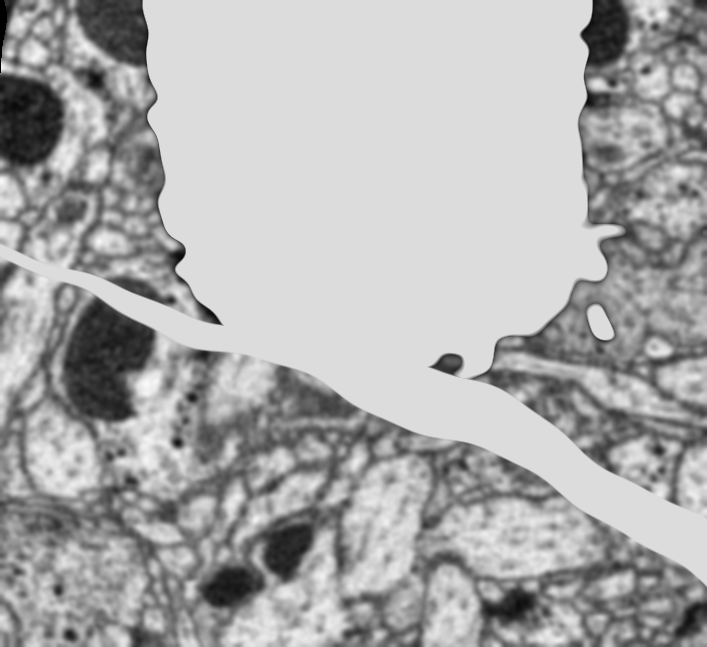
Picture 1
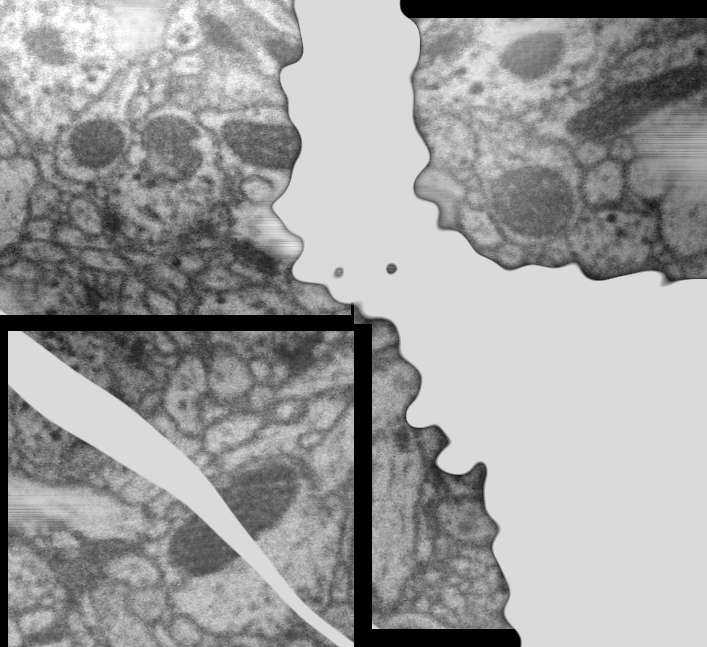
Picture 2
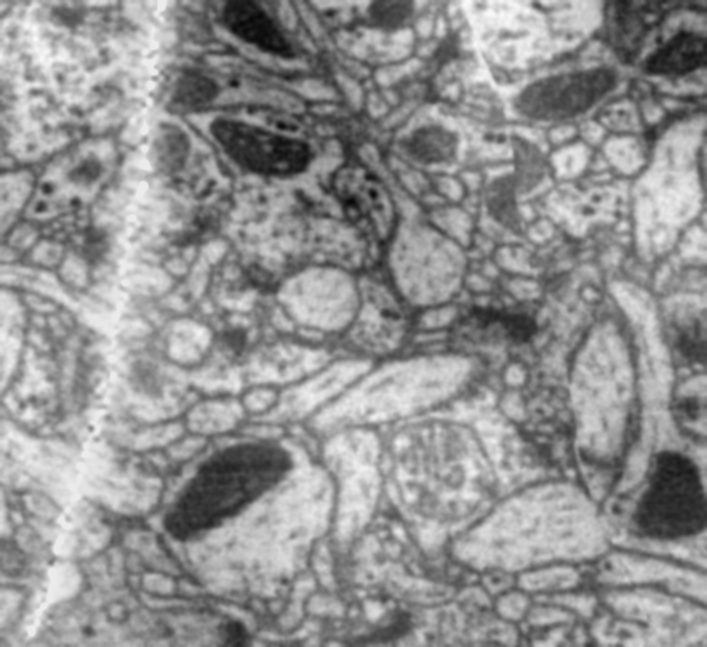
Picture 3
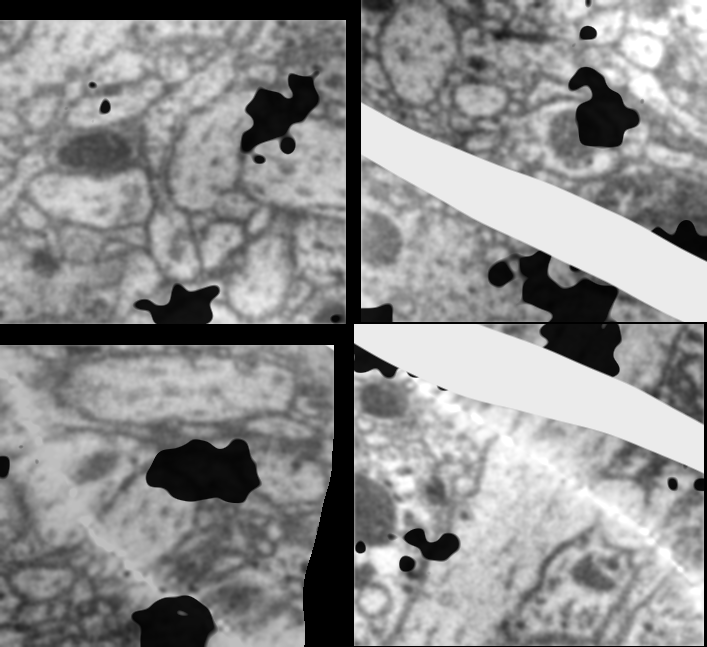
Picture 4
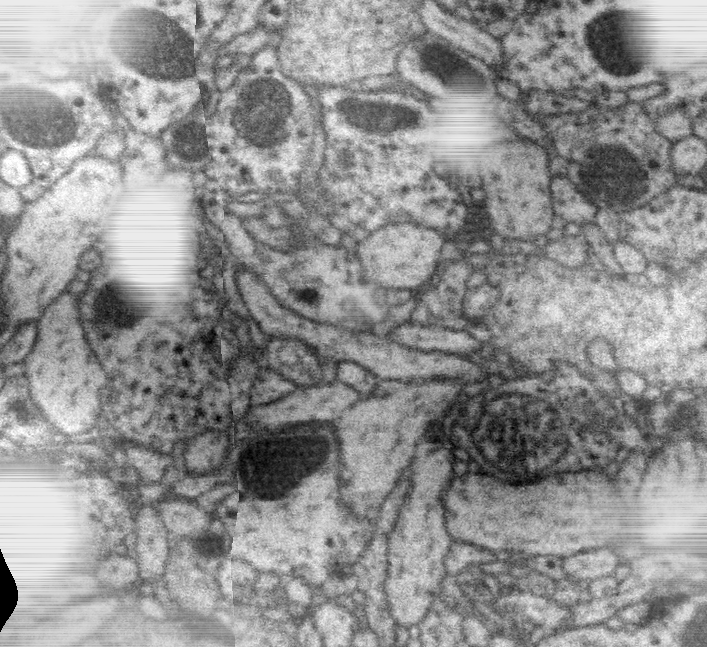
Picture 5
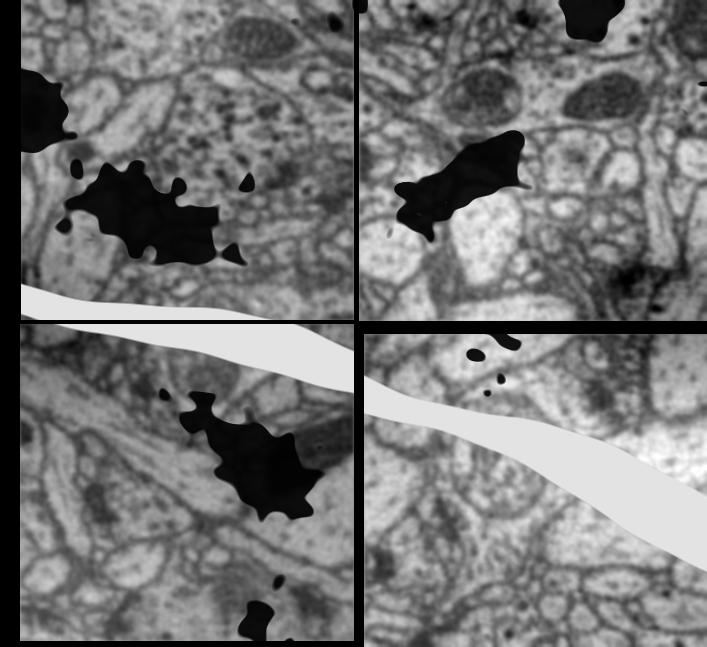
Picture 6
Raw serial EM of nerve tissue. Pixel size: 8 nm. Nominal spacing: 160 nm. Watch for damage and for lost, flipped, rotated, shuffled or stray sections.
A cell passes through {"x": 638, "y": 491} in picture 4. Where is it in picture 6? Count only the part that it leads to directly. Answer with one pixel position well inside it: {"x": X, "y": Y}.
{"x": 390, "y": 249}

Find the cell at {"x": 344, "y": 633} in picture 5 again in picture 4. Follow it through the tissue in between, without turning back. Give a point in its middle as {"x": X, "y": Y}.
{"x": 223, "y": 237}

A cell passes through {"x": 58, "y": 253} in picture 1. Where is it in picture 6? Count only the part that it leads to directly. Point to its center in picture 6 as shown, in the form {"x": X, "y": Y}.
{"x": 86, "y": 109}

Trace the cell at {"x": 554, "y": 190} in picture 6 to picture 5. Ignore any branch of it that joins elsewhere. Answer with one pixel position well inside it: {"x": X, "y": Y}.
{"x": 615, "y": 157}

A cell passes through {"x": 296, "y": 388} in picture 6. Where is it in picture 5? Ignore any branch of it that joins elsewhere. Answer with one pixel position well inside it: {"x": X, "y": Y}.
{"x": 270, "y": 387}

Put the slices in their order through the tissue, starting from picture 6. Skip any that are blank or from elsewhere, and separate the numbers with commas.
6, 3, 2, 5, 1, 4

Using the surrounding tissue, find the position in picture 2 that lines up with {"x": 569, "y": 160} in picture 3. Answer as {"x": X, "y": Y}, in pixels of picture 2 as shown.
{"x": 595, "y": 195}

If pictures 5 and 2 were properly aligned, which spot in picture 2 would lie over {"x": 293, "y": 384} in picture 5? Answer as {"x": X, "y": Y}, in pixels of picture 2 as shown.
{"x": 238, "y": 432}

